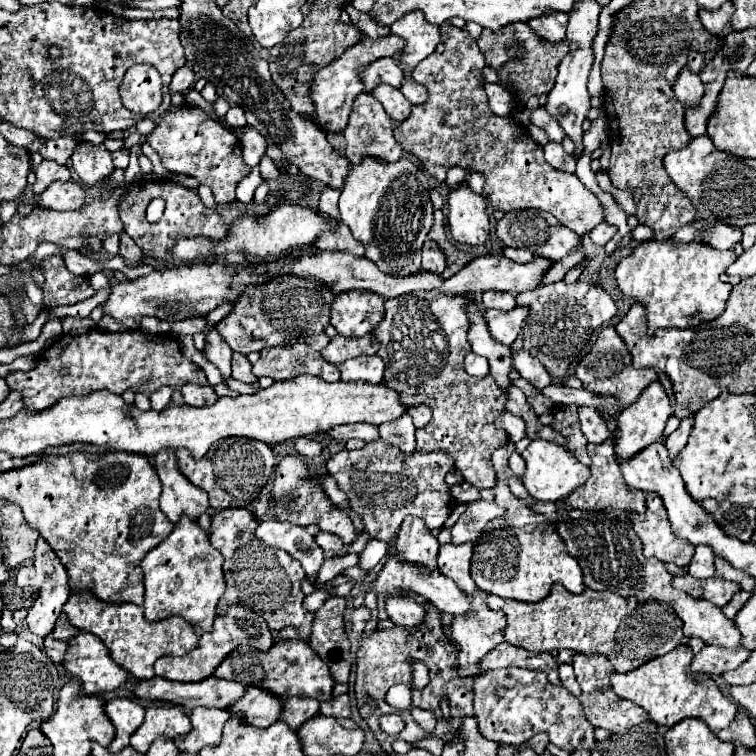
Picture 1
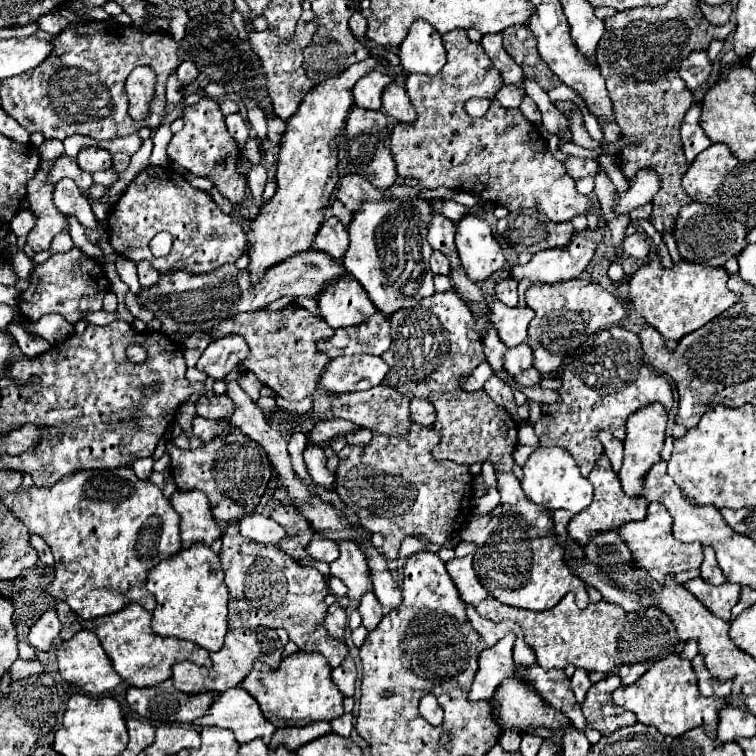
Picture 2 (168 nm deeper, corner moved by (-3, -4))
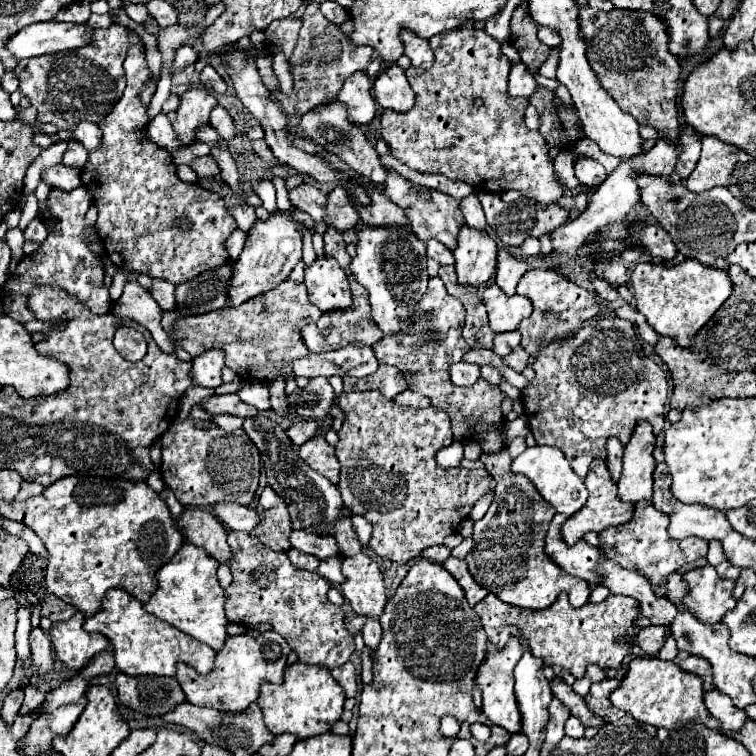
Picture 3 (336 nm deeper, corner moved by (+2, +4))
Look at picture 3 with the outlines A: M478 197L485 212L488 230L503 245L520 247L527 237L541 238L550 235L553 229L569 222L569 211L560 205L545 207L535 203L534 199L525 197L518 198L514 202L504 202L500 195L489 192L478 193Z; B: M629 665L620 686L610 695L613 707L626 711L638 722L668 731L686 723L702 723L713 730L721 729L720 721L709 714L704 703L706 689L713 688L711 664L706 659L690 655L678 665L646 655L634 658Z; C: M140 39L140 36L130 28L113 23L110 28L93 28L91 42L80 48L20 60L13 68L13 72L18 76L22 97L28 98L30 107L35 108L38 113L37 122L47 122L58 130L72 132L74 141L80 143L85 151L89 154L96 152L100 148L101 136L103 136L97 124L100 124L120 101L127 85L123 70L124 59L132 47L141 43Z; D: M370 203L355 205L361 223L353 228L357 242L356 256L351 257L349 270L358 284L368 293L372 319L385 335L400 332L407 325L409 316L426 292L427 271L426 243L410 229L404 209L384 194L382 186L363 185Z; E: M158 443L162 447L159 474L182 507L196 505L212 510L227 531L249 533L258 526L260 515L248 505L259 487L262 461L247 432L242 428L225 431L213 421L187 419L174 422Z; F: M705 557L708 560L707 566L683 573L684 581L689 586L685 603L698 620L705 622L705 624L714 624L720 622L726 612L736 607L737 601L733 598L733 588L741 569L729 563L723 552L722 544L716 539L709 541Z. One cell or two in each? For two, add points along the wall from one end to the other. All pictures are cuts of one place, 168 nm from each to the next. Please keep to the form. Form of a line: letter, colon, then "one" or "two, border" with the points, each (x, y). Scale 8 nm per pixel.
A: one
B: two, border (679, 665), (682, 669), (695, 673), (706, 688)
C: two, border (96, 124), (83, 121), (73, 132)
D: two, border (361, 223), (407, 226), (409, 228)
E: two, border (247, 506), (232, 502), (222, 502), (217, 503), (211, 509)
F: two, border (708, 565), (721, 576), (731, 578), (734, 581)

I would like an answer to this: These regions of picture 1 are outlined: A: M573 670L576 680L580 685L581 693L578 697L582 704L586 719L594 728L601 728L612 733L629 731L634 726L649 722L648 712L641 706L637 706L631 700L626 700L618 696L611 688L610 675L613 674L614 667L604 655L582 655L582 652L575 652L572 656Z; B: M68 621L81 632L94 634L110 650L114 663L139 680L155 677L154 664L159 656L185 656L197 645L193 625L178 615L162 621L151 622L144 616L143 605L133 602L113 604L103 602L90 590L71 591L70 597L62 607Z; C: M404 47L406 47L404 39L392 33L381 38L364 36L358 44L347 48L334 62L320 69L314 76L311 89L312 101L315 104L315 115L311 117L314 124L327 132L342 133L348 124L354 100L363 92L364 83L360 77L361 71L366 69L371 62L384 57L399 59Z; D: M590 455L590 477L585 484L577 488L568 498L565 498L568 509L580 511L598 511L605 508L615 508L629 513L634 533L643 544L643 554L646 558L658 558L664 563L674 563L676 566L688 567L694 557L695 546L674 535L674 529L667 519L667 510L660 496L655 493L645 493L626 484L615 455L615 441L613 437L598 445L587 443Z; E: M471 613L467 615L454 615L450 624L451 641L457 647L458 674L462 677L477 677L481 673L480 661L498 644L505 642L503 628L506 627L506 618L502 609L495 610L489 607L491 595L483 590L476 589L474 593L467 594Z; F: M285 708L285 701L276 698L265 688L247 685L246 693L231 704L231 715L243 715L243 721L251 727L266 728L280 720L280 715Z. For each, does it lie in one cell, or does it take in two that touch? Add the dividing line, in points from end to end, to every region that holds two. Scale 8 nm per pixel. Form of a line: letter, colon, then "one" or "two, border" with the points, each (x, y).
A: one
B: one
C: one
D: two, border (645, 493), (645, 509), (643, 512), (631, 511), (629, 513)
E: one
F: one

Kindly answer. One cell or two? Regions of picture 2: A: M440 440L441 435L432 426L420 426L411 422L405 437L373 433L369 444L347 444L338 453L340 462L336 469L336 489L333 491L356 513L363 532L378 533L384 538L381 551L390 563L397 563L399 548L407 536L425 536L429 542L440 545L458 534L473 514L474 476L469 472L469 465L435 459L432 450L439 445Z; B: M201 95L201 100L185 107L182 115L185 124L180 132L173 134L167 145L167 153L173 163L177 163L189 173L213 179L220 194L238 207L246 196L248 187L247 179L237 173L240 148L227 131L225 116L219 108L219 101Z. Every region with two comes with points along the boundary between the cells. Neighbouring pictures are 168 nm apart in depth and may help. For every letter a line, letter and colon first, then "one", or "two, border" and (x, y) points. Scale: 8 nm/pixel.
A: one
B: one

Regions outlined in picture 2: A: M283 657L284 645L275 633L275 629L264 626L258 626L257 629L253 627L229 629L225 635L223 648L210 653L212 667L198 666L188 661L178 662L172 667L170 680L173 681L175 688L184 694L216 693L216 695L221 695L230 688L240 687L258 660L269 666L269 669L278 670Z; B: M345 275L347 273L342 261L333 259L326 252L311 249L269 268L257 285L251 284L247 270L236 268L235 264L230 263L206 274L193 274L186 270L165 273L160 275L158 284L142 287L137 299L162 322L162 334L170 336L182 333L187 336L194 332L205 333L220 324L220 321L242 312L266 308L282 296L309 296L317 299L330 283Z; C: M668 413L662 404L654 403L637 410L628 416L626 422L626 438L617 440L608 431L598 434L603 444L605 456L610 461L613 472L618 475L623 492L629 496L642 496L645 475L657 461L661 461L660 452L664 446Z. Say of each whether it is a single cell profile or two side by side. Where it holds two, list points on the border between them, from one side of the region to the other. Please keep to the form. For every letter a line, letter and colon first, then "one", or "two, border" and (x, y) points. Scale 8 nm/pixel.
A: one
B: one
C: two, border (623, 441), (623, 461), (618, 475)

